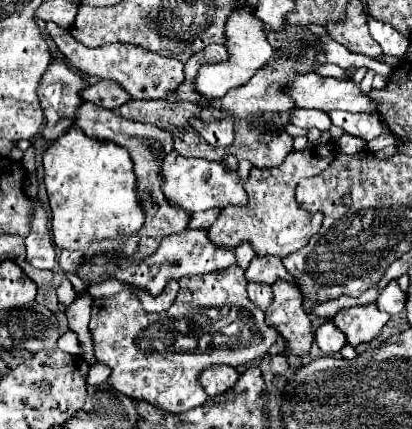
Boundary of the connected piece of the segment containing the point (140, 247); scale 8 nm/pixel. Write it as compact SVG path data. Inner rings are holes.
M84 102L76 110L74 126L82 128L86 132L86 136L90 136L90 138L116 142L118 146L124 146L130 152L132 162L134 162L134 174L136 174L136 180L138 180L136 190L140 194L146 220L144 220L142 228L138 232L134 232L132 236L128 236L128 238L98 240L98 242L94 240L84 250L76 250L76 252L62 250L58 264L62 266L64 272L74 274L74 270L78 266L82 266L82 262L86 258L92 258L94 254L102 254L102 252L122 252L122 254L126 254L128 258L134 258L134 260L144 258L146 254L154 254L154 250L158 248L158 242L166 234L176 234L176 232L186 230L186 222L190 220L190 214L182 214L182 210L174 210L172 206L168 206L166 198L162 198L162 190L160 190L160 182L158 182L158 158L162 158L162 154L168 154L174 148L174 140L172 140L170 132L166 132L166 130L162 130L158 126L152 126L152 124L142 124L142 122L122 118L116 110L106 110L106 108L100 108L100 106L92 104L92 102Z

